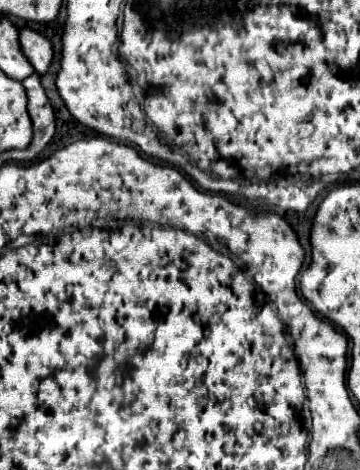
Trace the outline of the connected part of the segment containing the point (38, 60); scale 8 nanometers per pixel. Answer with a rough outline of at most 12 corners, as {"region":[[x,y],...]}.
{"region":[[20,30],[22,52],[36,72],[46,74],[52,42],[36,30]]}

